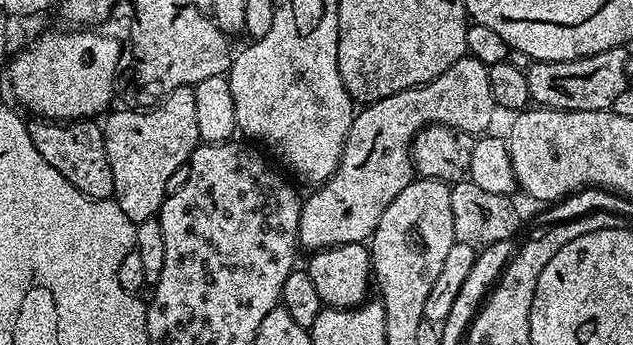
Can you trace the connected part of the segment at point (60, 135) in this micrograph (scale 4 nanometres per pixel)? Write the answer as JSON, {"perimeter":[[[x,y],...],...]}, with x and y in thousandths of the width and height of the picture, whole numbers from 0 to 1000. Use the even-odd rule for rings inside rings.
{"perimeter":[[[107,351],[100,362],[63,362],[49,371],[51,406],[60,443],[111,525],[115,554],[126,554],[141,577],[175,577],[180,548],[180,501],[174,501],[174,467],[164,429],[164,383],[145,351]]]}

